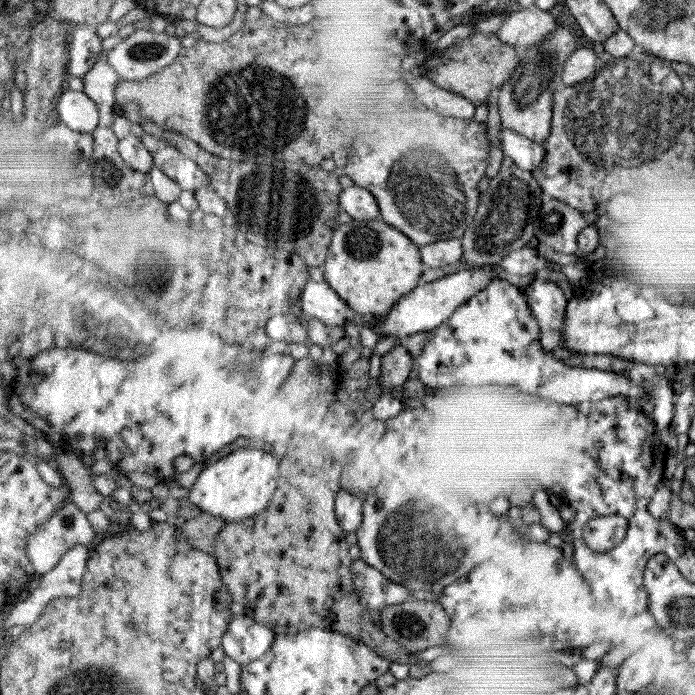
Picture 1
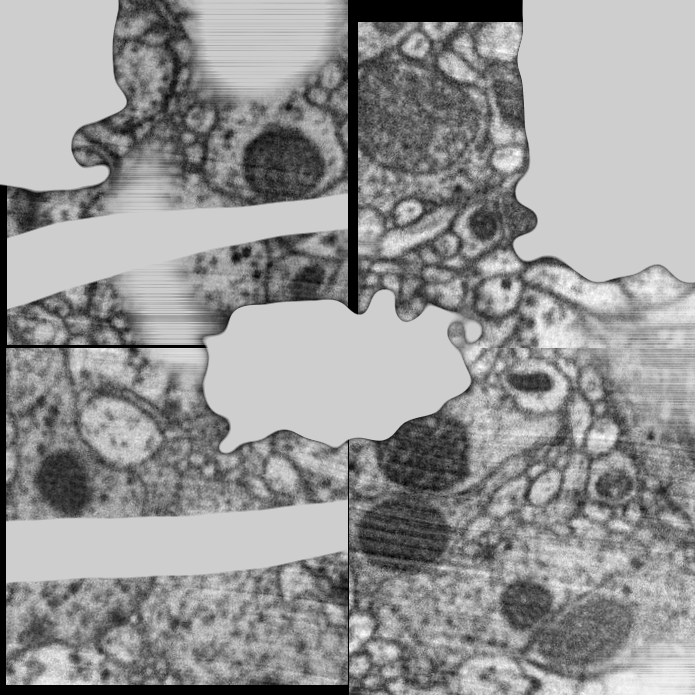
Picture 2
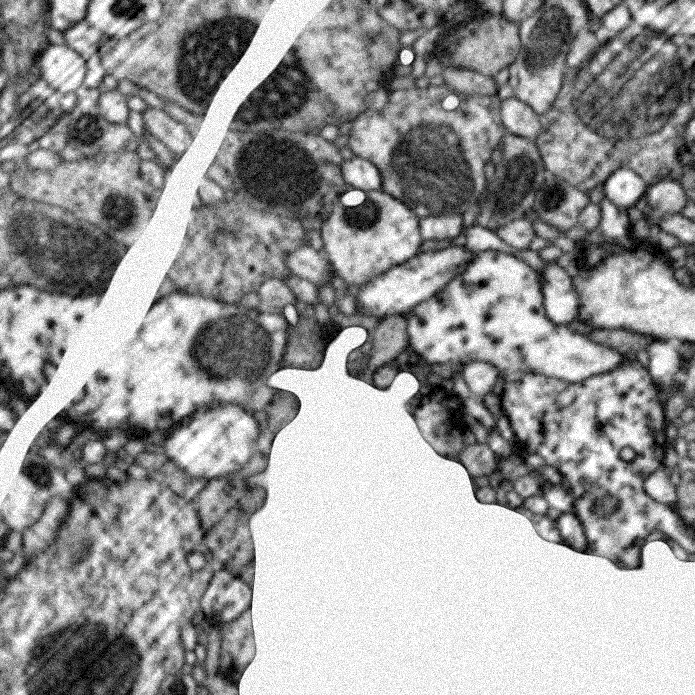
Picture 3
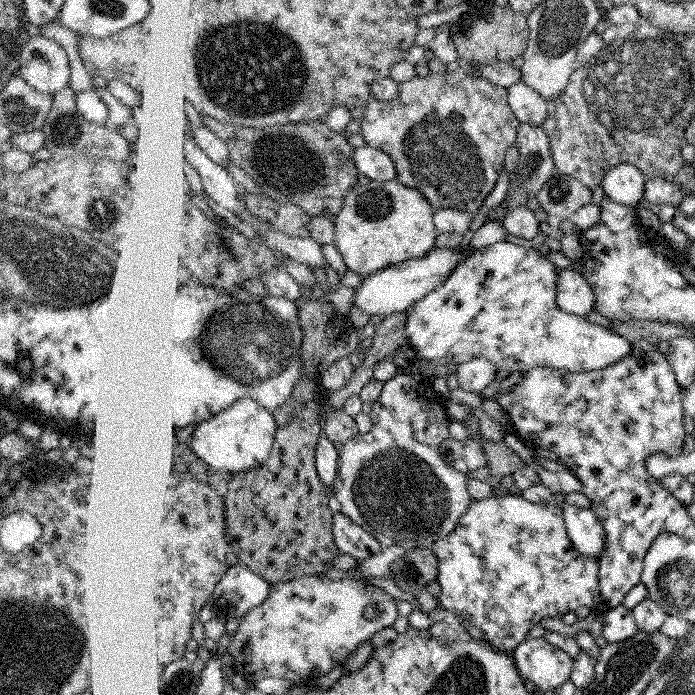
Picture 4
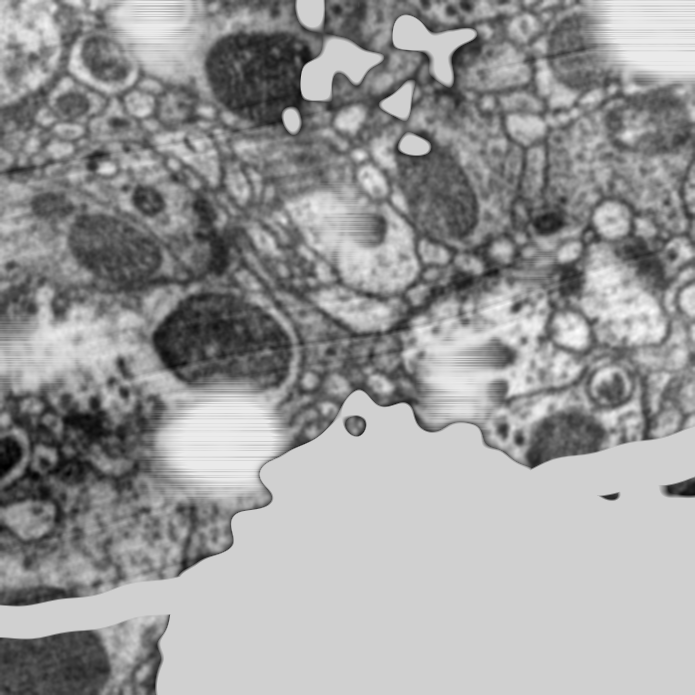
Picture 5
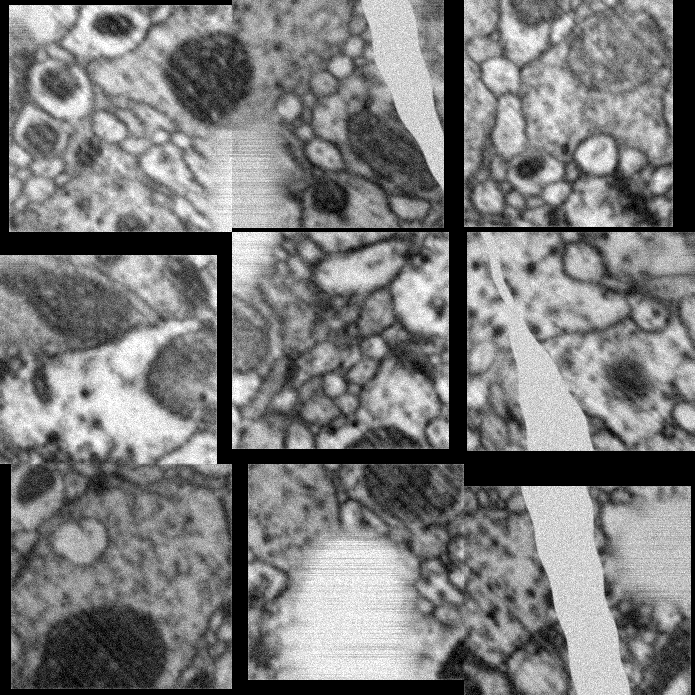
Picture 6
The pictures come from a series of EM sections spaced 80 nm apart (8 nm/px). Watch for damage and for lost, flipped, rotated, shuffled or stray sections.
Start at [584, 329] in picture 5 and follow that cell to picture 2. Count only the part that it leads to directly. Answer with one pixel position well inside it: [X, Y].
[499, 297]

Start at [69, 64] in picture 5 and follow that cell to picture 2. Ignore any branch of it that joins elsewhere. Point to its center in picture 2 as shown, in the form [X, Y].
[602, 436]

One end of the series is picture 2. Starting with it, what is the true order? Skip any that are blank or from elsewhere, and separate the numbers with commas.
2, 1, 3, 4, 6, 5

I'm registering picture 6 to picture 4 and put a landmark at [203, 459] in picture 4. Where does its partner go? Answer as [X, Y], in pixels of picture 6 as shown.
[192, 464]

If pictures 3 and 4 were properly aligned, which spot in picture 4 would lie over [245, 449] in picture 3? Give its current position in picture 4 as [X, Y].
[264, 442]

